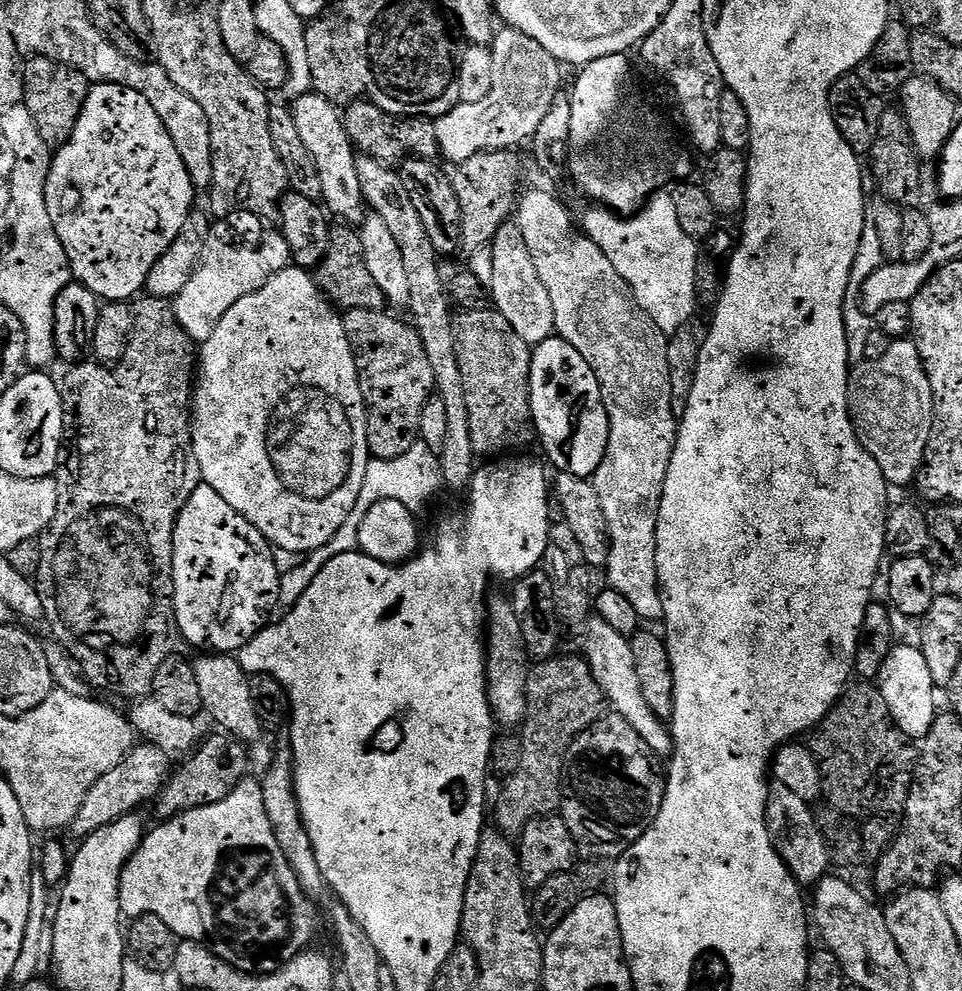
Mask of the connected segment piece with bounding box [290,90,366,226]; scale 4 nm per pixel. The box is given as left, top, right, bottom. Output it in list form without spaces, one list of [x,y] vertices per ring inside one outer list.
[[[315,90],[291,101],[290,107],[292,107],[292,124],[296,127],[297,138],[300,139],[297,140],[299,147],[308,151],[312,165],[316,168],[316,176],[321,179],[321,197],[327,211],[335,219],[337,216],[340,219],[337,221],[345,225],[363,224],[366,205],[362,194],[362,182],[358,182],[356,165],[358,152],[348,136],[341,109]]]

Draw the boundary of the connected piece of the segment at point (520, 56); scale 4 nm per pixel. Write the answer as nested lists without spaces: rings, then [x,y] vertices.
[[[507,26],[501,29],[495,33],[494,40],[504,49],[491,57],[492,77],[486,98],[480,102],[459,103],[435,121],[440,153],[443,159],[452,160],[453,165],[474,158],[474,154],[516,150],[519,144],[527,140],[529,143],[554,102],[561,99],[565,71],[561,61],[554,59],[546,46],[538,46],[534,38]]]

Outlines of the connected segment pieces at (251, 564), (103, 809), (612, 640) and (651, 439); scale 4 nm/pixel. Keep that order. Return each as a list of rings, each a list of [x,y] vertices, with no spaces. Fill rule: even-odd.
[[[203,482],[199,484],[194,490],[194,494],[190,494],[186,506],[176,520],[174,542],[172,543],[172,601],[176,604],[176,627],[183,643],[185,640],[186,643],[200,648],[196,650],[208,649],[216,654],[236,654],[247,649],[250,638],[261,635],[262,629],[269,623],[268,615],[274,610],[277,611],[280,602],[281,574],[275,566],[272,553],[273,547],[268,543],[267,538],[245,516],[240,516],[238,510],[234,510],[234,506],[230,506],[230,502],[226,502],[226,498],[222,498],[222,494],[218,494],[218,490],[214,490],[209,484]]]
[[[140,742],[131,752],[90,786],[78,814],[72,819],[70,832],[76,838],[83,838],[94,834],[94,830],[102,830],[102,826],[110,826],[118,822],[118,818],[133,815],[144,803],[155,801],[156,795],[168,783],[170,767],[168,768],[169,753],[164,752],[158,745],[151,742]]]
[[[598,618],[589,619],[586,631],[588,631],[586,659],[589,666],[592,667],[592,673],[598,686],[604,691],[605,701],[611,707],[612,704],[616,707],[613,708],[615,715],[626,718],[626,722],[630,722],[630,726],[634,726],[634,730],[638,730],[642,742],[646,742],[646,746],[651,752],[657,757],[671,757],[673,746],[669,725],[656,716],[654,710],[650,710],[650,706],[646,706],[646,698],[642,694],[642,686],[638,682],[638,670],[634,670],[631,639],[618,634],[618,630],[606,626],[606,622],[602,622]]]
[[[526,192],[519,197],[518,207],[514,212],[514,221],[521,228],[522,235],[527,246],[529,246],[530,255],[537,266],[538,278],[542,278],[543,285],[549,291],[551,305],[554,306],[555,331],[561,340],[570,342],[570,346],[574,346],[574,350],[578,350],[578,354],[582,354],[582,358],[586,358],[590,370],[594,370],[594,378],[598,378],[602,402],[608,415],[606,454],[602,458],[596,473],[590,477],[592,486],[597,491],[598,500],[601,503],[602,511],[606,516],[606,524],[609,528],[610,546],[606,565],[606,572],[608,572],[607,583],[614,590],[618,590],[618,594],[623,594],[632,603],[634,610],[638,610],[641,621],[656,620],[656,622],[660,622],[664,618],[664,600],[660,596],[660,583],[658,582],[658,570],[656,569],[656,527],[658,526],[658,514],[660,513],[660,503],[662,502],[664,483],[666,482],[666,470],[670,470],[670,458],[674,454],[674,446],[678,435],[678,413],[672,409],[672,395],[670,394],[669,337],[662,330],[658,330],[658,326],[650,319],[647,312],[639,308],[628,291],[628,283],[622,278],[622,274],[618,274],[618,270],[614,270],[614,262],[610,262],[610,258],[606,258],[606,254],[602,254],[600,247],[591,238],[584,235],[578,227],[577,221],[576,224],[572,221],[572,216],[564,209],[563,202],[558,197],[551,196],[548,192]]]

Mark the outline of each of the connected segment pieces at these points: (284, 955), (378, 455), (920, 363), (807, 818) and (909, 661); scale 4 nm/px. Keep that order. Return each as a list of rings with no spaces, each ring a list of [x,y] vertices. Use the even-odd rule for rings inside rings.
[[[246,778],[234,789],[229,796],[222,798],[222,802],[214,802],[214,806],[202,806],[189,812],[184,812],[173,820],[157,823],[156,829],[145,835],[144,841],[138,846],[138,850],[126,862],[126,866],[120,875],[120,910],[125,917],[157,916],[170,926],[170,930],[180,940],[199,940],[208,945],[218,958],[230,962],[235,968],[241,968],[243,972],[253,974],[267,974],[277,971],[281,966],[293,960],[309,947],[308,944],[316,936],[316,927],[320,920],[316,917],[316,908],[312,905],[309,893],[306,891],[300,879],[294,874],[294,870],[288,864],[288,858],[278,846],[278,838],[274,838],[274,830],[270,826],[270,818],[266,818],[266,802],[262,802],[262,786],[260,780]]]
[[[349,308],[343,313],[344,329],[352,343],[356,355],[356,369],[360,375],[360,389],[364,399],[364,409],[368,412],[368,450],[377,460],[398,458],[410,450],[420,440],[422,410],[426,402],[436,392],[434,369],[426,356],[426,346],[417,334],[415,327],[407,319],[387,316],[384,310],[358,310]]]
[[[911,338],[893,339],[890,350],[878,361],[861,359],[860,365],[848,373],[848,413],[858,442],[882,466],[882,474],[893,489],[913,483],[924,463],[926,446],[932,437],[932,380],[924,369],[924,359],[918,354],[916,341]]]
[[[778,783],[771,785],[768,793],[768,832],[772,835],[772,845],[777,854],[784,859],[784,865],[801,886],[815,886],[830,872],[828,844],[820,831],[818,816],[812,813],[812,808],[813,805],[798,798],[794,790]]]
[[[897,643],[890,650],[882,666],[878,687],[882,698],[886,698],[886,706],[894,722],[902,730],[902,734],[906,734],[913,742],[919,742],[926,734],[930,734],[930,726],[934,726],[938,715],[936,709],[938,689],[934,678],[930,678],[930,666],[926,666],[926,658],[920,653],[919,648]]]

